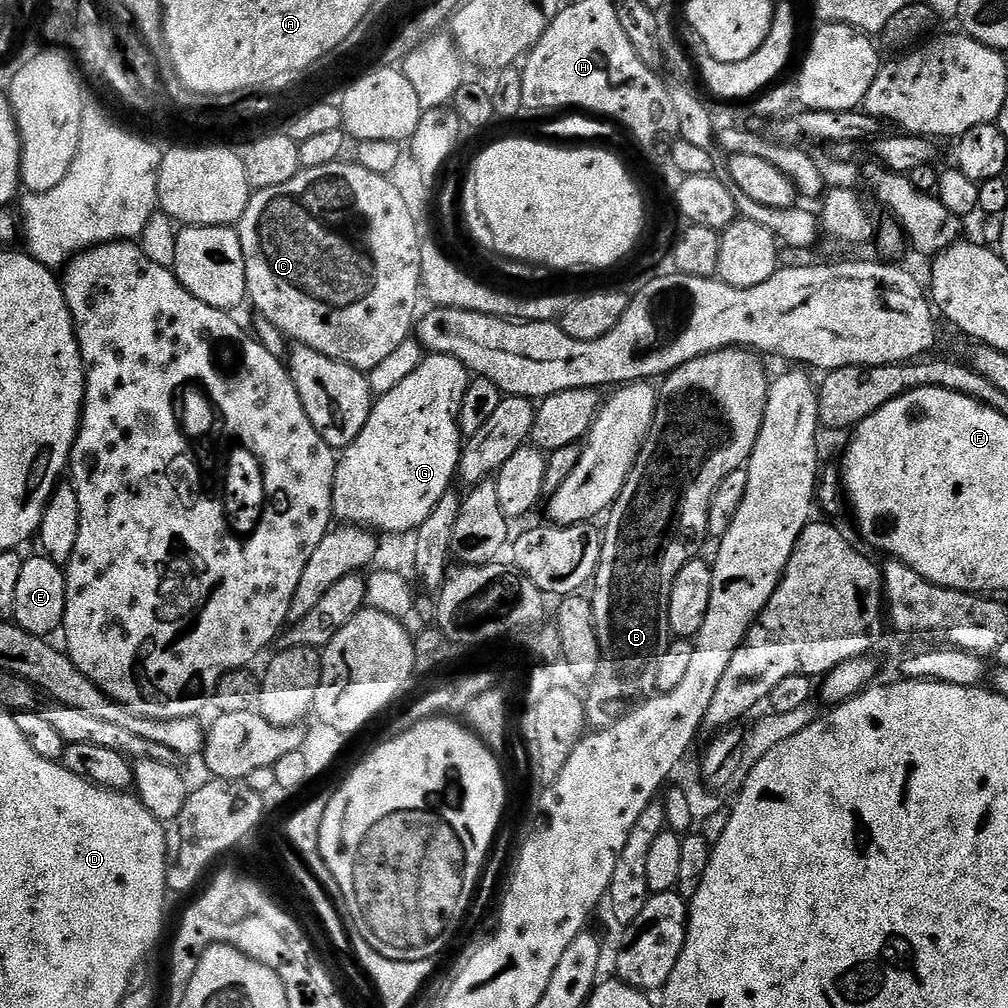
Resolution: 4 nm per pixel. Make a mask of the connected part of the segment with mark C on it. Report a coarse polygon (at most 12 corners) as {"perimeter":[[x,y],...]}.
{"perimeter":[[355,162],[253,191],[247,299],[367,374],[413,335],[413,219]]}

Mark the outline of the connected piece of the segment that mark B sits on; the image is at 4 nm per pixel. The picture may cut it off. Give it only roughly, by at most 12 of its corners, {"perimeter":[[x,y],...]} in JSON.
{"perimeter":[[723,348],[663,377],[590,585],[584,709],[657,695],[678,570],[752,457],[770,376]]}

